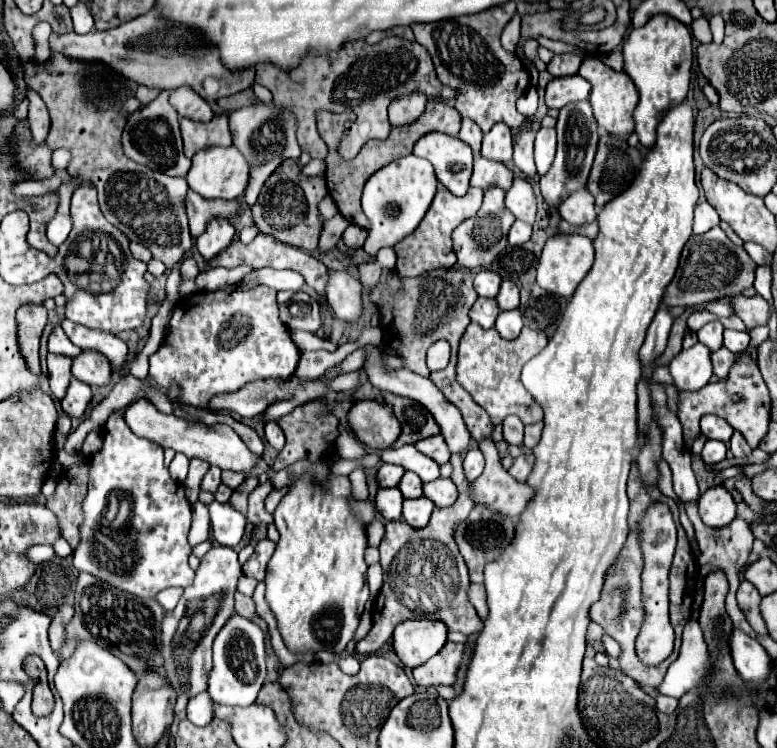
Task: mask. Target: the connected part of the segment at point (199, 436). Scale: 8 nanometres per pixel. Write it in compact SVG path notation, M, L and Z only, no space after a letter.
M145 398L133 400L127 410L125 410L125 422L133 430L133 434L147 438L163 448L173 448L175 452L183 452L187 458L199 458L207 460L211 466L217 466L221 470L233 470L233 472L249 472L255 468L259 456L251 454L243 440L229 428L227 424L201 424L201 422L187 422L183 418L177 418L173 414L163 414L159 412L151 402Z

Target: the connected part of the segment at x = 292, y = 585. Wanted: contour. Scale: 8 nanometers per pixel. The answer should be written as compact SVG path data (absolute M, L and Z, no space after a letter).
M309 476L293 482L289 494L279 502L275 510L275 526L281 534L277 550L267 564L267 602L275 614L277 628L285 646L299 652L333 652L341 654L347 642L355 636L363 606L370 597L366 582L367 564L363 560L367 540L365 526L349 512L347 500L351 498L351 482L348 476L329 476L325 486L313 486Z

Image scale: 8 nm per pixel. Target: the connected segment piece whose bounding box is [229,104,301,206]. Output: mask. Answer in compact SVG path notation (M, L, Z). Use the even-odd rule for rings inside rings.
M257 104L251 108L241 108L231 112L229 130L233 136L233 146L249 162L249 184L245 190L245 202L253 206L265 180L275 172L275 168L287 158L297 160L301 154L301 148L295 138L295 118L287 110L279 110L273 104Z

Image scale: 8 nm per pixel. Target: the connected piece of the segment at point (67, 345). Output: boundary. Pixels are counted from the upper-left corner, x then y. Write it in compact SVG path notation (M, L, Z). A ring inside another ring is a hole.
M57 326L53 330L53 334L49 336L49 352L51 354L61 354L61 356L69 356L75 358L79 356L79 348L75 348L75 344L71 344L71 340L67 340L67 336L63 336L63 328Z

